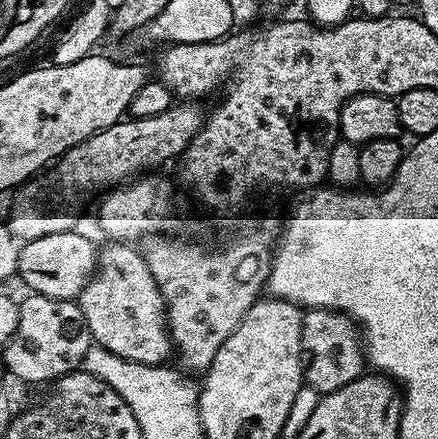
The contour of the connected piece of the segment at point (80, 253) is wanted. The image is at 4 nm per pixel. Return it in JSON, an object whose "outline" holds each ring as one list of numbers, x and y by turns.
{"outline":[[79,231,45,234,45,238,33,238,20,247,17,276,31,287,28,289,34,295,78,301,81,290,85,290,99,262,97,244]]}

